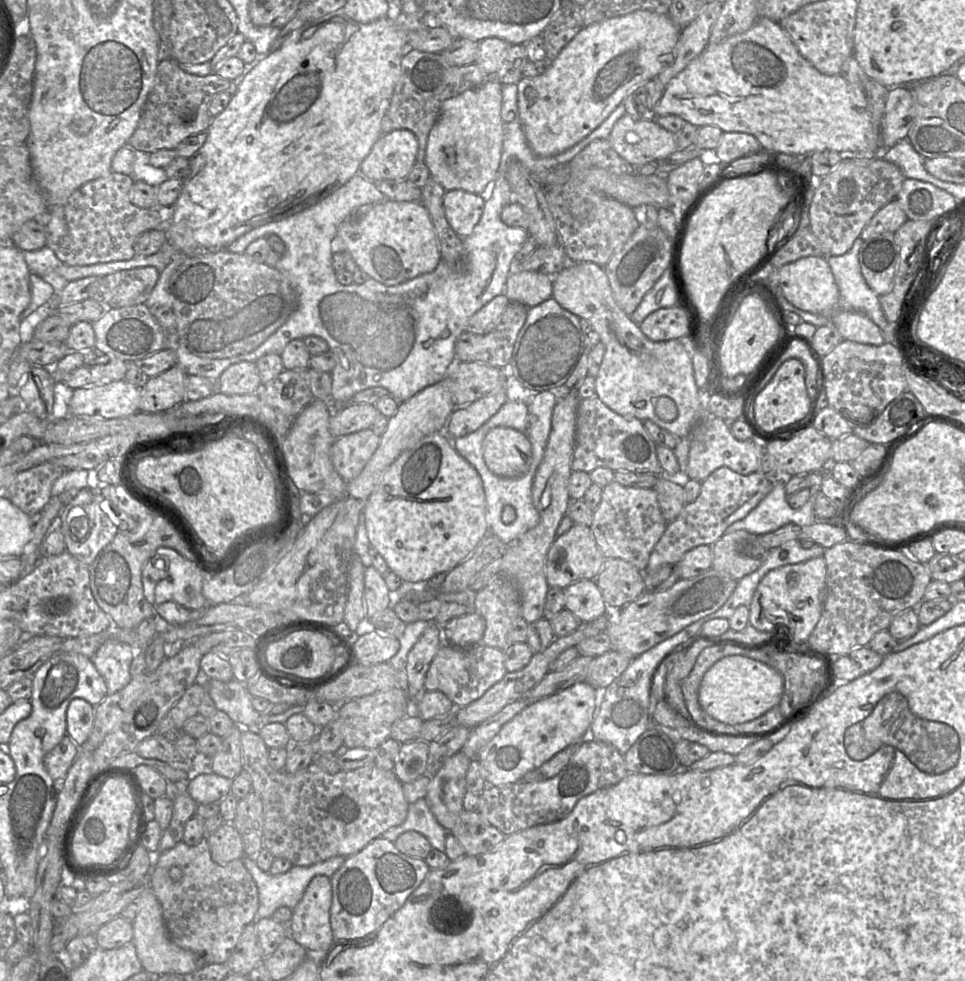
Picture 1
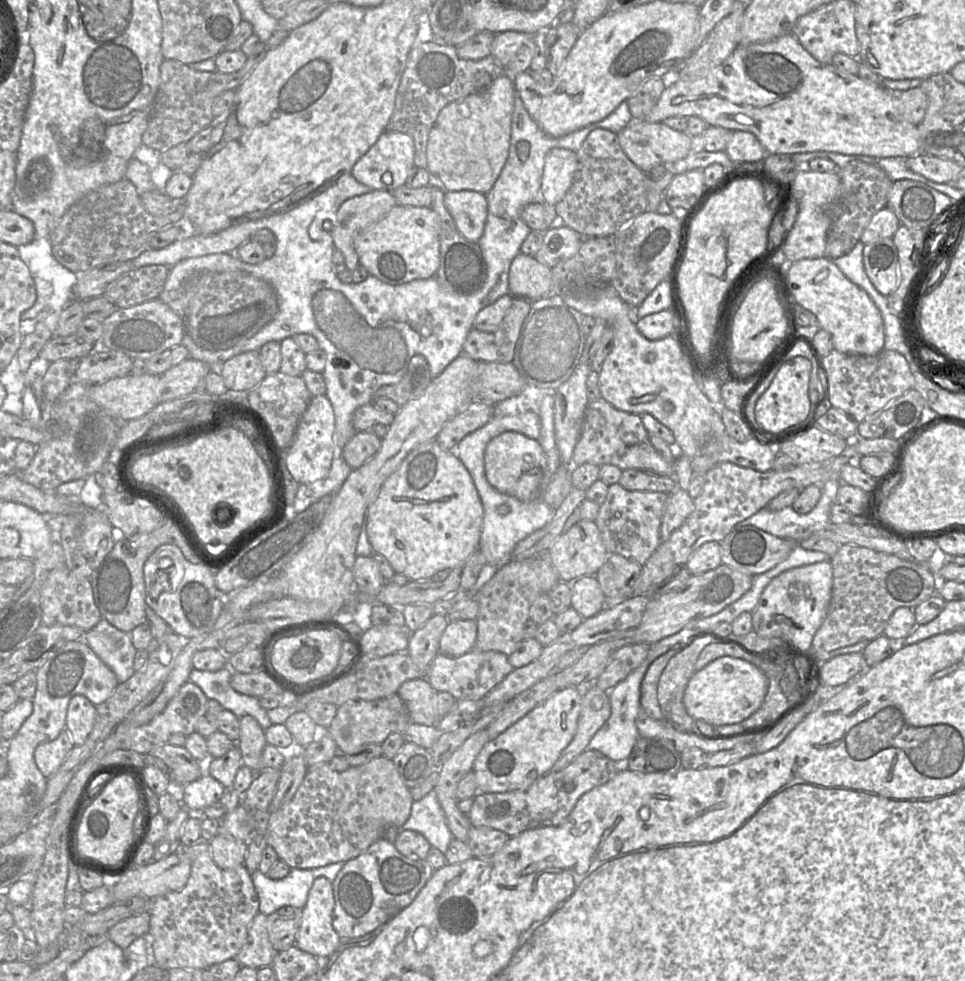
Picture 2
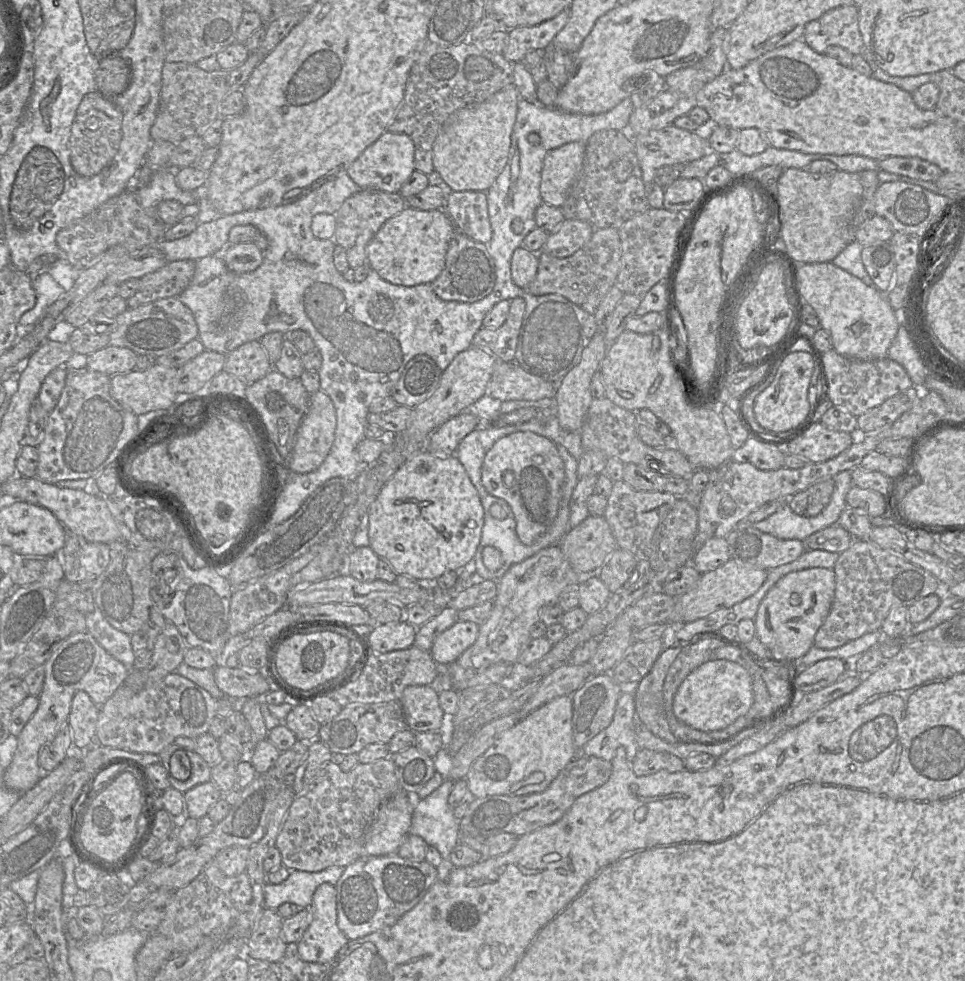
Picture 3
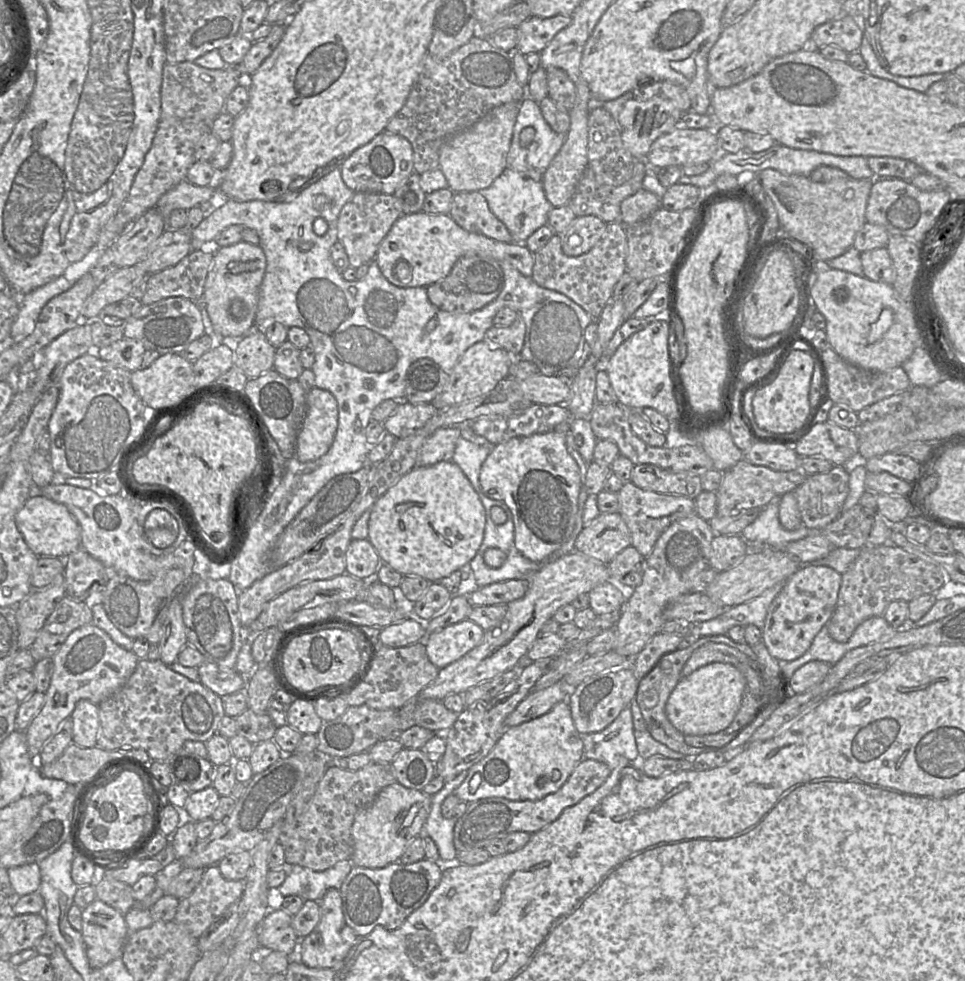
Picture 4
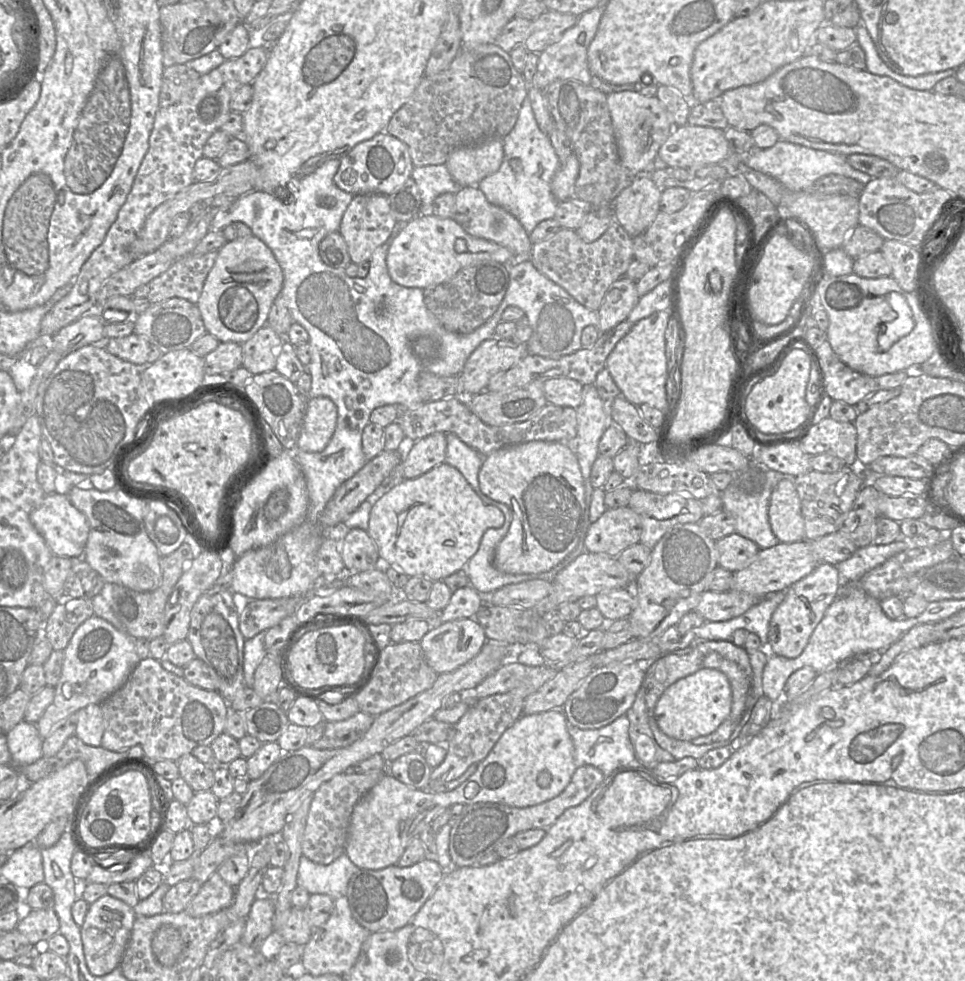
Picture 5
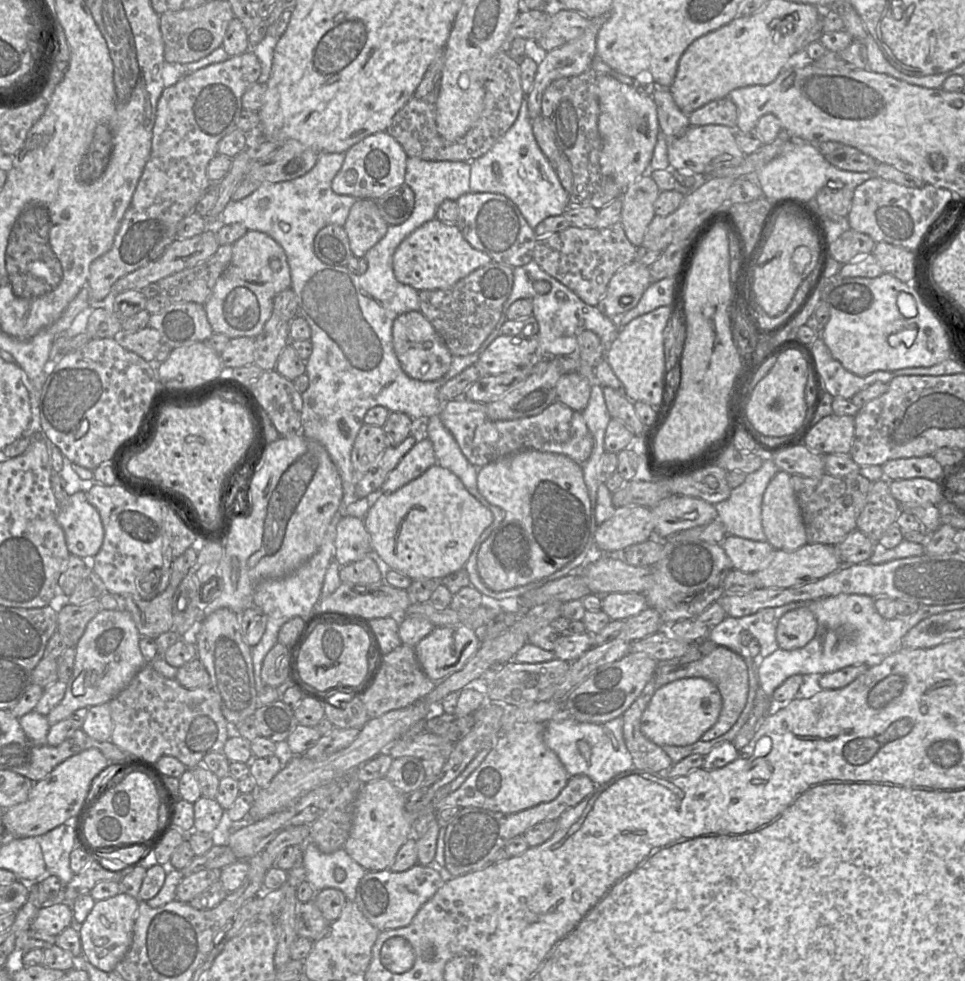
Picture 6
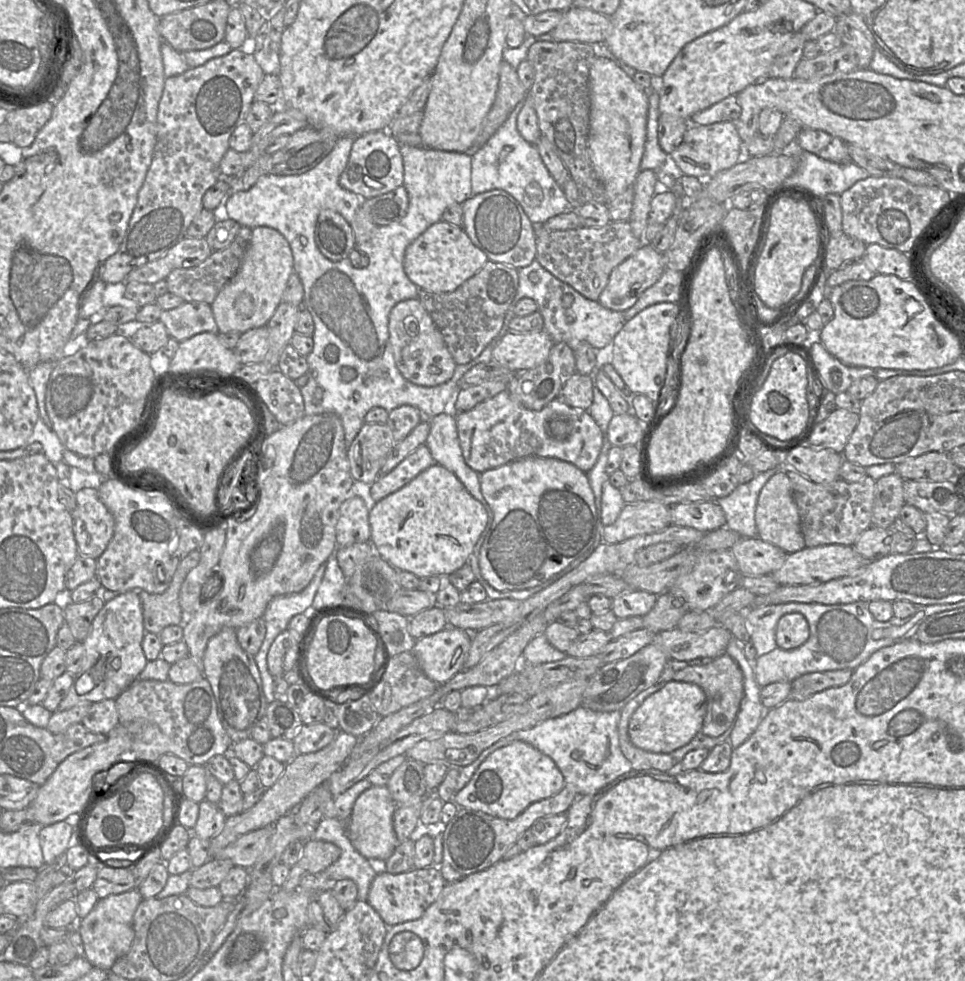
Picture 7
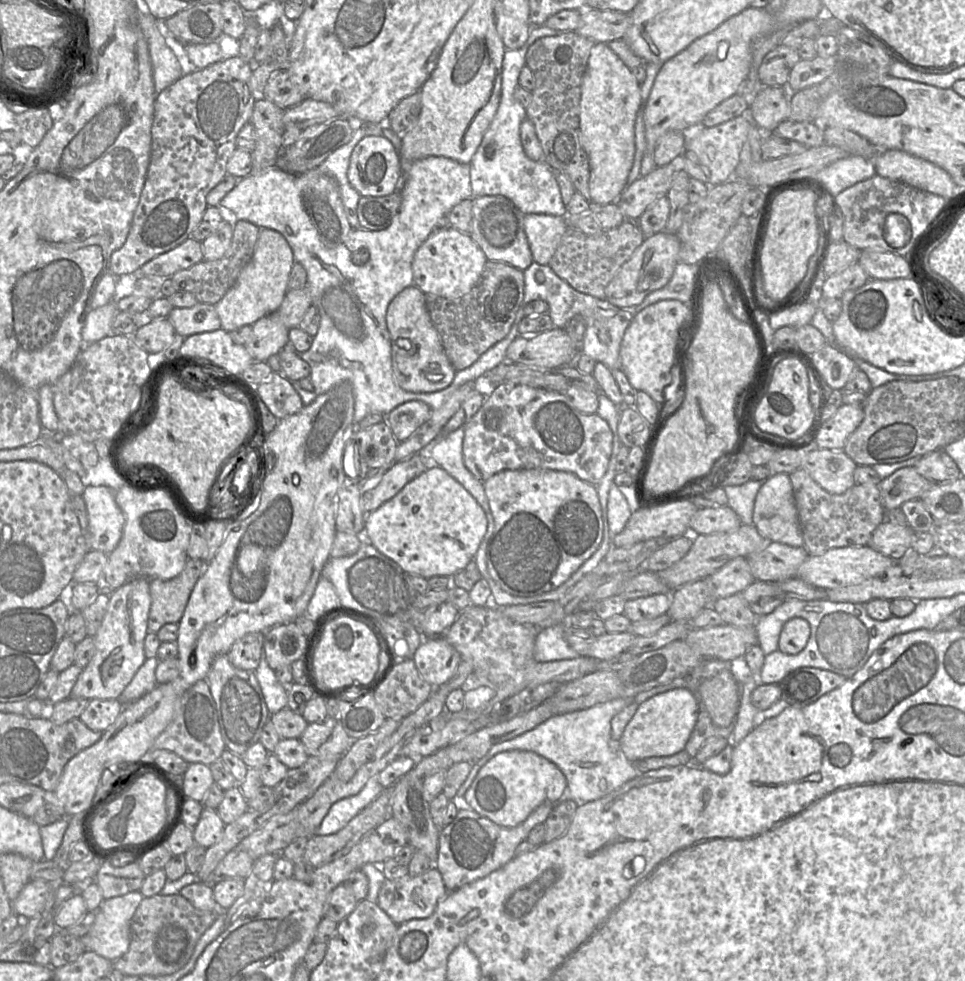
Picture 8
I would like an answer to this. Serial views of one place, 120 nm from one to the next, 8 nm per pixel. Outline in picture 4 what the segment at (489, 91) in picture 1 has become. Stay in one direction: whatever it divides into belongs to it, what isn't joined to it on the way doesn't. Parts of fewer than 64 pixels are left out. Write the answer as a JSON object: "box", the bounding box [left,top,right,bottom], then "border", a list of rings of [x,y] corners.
{"box":[439,102,519,193],"border":[[[510,102],[494,107],[468,129],[447,139],[439,150],[439,169],[454,193],[488,188],[506,166],[513,127],[519,103]]]}

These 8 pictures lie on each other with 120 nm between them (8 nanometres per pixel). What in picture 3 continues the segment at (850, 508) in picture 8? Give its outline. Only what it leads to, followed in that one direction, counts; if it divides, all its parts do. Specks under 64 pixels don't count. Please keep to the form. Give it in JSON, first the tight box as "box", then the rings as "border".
{"box":[788,478,833,518],"border":[[[833,478],[820,480],[790,497],[788,505],[799,516],[806,518],[815,517],[829,504],[833,492]]]}

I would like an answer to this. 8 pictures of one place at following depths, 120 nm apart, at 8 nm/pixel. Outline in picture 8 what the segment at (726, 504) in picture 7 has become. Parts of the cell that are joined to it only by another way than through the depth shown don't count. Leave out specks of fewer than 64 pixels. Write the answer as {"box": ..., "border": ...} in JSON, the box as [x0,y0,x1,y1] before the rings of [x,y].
{"box":[723,479,763,524],"border":[[[751,479],[742,485],[723,488],[728,498],[728,506],[737,513],[742,524],[753,524],[755,498],[763,482]]]}

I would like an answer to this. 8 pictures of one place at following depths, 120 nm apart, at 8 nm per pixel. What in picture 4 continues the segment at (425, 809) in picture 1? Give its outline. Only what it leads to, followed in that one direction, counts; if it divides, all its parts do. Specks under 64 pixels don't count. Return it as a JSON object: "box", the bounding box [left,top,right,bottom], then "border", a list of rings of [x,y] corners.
{"box":[423,771,468,861],"border":[[[463,771],[454,779],[447,781],[444,787],[431,797],[431,810],[424,824],[423,833],[435,842],[442,861],[451,861],[456,858],[457,851],[453,838],[457,819],[444,818],[441,813],[441,805],[463,783],[467,773],[468,771]]]}

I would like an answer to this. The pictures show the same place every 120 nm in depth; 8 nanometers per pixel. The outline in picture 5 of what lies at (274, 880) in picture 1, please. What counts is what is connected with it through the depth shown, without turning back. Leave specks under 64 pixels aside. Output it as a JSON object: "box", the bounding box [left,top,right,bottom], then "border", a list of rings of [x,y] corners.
{"box":[297,852,359,899],"border":[[[344,852],[332,863],[322,865],[301,856],[297,886],[311,894],[326,894],[332,899],[346,896],[350,878],[359,868]]]}

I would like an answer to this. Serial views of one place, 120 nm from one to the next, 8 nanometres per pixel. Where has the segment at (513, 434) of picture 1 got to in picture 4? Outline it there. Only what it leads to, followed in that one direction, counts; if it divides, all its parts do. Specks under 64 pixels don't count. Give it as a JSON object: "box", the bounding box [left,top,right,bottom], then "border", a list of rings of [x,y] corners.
{"box":[479,430,580,561],"border":[[[552,430],[526,437],[513,437],[495,445],[482,464],[479,483],[488,498],[503,501],[510,509],[514,522],[514,547],[527,559],[540,561],[569,539],[578,509],[580,471],[567,450],[564,433]]]}

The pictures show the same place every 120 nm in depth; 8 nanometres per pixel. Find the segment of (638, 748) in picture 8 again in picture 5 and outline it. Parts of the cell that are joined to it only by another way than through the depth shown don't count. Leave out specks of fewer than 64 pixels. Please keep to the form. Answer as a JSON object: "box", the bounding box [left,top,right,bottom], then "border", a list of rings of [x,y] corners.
{"box":[654,667,734,741],"border":[[[703,667],[666,688],[655,705],[654,719],[667,736],[691,741],[712,733],[727,718],[729,721],[734,705],[727,676],[720,670]]]}

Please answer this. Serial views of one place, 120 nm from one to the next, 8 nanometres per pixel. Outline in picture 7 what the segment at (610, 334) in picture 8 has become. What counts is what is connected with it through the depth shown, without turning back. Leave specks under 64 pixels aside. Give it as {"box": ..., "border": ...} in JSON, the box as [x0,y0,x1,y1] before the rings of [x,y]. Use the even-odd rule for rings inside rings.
{"box":[512,259,626,351],"border":[[[534,259],[529,266],[519,268],[518,277],[519,284],[512,302],[518,302],[523,298],[533,299],[544,320],[543,330],[549,334],[554,344],[565,342],[575,351],[582,342],[588,342],[596,349],[603,349],[613,341],[626,322],[622,312],[612,311],[603,307],[598,301],[587,299],[572,286],[551,274],[537,259]],[[533,271],[539,274],[540,279],[537,283],[532,283],[529,279],[529,274]],[[549,284],[556,286],[554,291],[549,292]],[[565,294],[571,294],[574,298],[569,308],[565,308],[562,303]]]}

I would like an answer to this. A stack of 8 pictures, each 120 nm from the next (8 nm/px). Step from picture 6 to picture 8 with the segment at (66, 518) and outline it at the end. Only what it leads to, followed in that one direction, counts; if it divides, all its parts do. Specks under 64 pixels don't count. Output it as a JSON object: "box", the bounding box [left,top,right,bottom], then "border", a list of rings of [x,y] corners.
{"box":[82,486,125,554],"border":[[[87,486],[82,497],[88,514],[85,532],[89,550],[110,554],[118,545],[125,517],[115,501],[115,491],[107,486]]]}

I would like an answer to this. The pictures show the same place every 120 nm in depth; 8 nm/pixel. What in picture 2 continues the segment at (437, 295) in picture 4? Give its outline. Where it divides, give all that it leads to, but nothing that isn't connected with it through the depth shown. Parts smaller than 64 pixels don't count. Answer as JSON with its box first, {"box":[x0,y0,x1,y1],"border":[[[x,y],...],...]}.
{"box":[431,185,487,295],"border":[[[431,185],[431,208],[440,218],[440,265],[435,278],[446,291],[459,295],[471,295],[483,286],[487,277],[487,265],[477,242],[465,239],[457,230],[445,202],[445,190]]]}

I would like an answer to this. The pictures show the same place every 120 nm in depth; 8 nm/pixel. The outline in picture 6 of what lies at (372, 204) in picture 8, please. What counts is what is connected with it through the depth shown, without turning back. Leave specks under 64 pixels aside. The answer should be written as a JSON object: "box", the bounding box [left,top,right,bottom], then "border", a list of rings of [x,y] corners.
{"box":[376,183,414,225],"border":[[[405,183],[376,200],[382,218],[389,225],[406,221],[413,211],[414,202],[414,193]]]}

